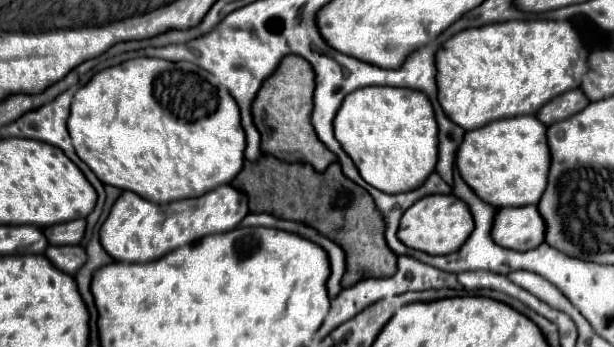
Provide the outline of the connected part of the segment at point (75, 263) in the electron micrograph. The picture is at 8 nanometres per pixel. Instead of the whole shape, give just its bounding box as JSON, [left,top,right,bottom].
[45,245,87,275]

